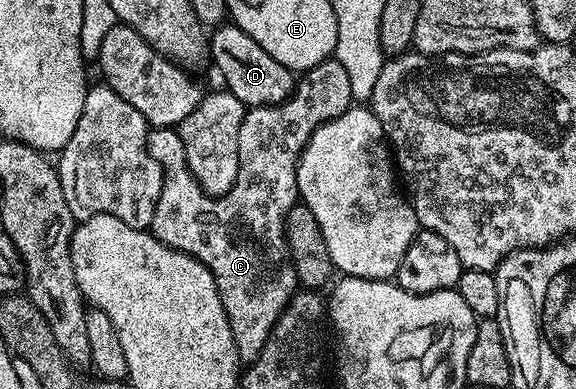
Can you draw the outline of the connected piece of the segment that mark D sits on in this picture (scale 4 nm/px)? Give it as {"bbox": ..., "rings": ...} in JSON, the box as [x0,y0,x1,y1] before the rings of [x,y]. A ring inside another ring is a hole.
{"bbox":[209,23,295,106],"rings":[[[234,23],[224,24],[212,32],[209,51],[226,83],[226,90],[244,106],[280,105],[294,92],[295,78],[292,70],[277,63],[259,43],[245,35]]]}

